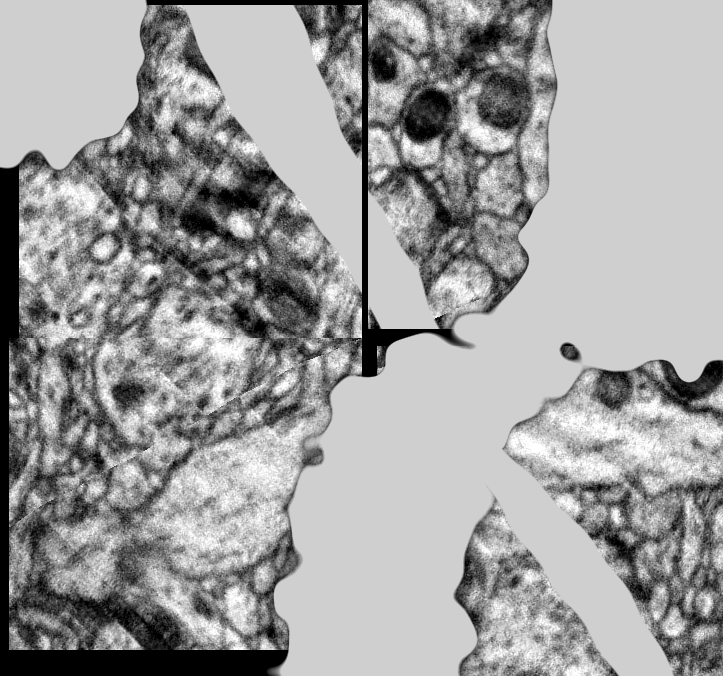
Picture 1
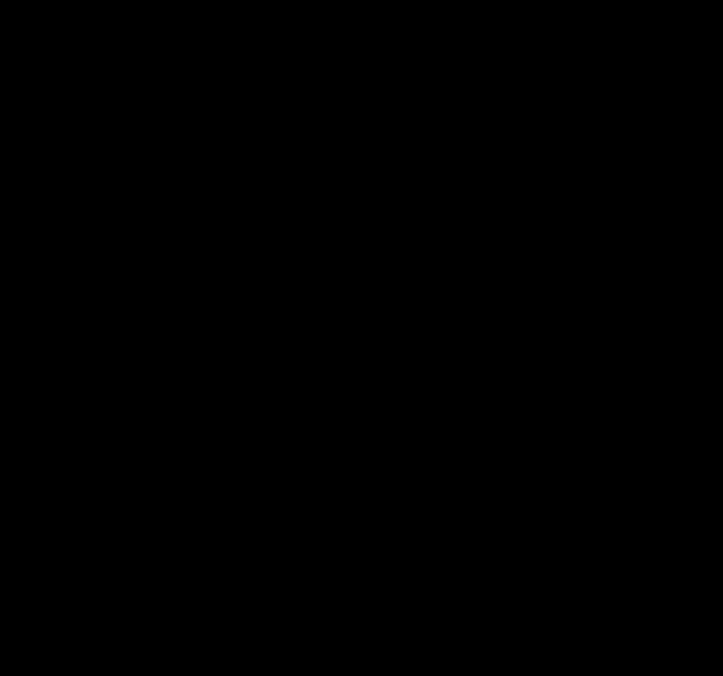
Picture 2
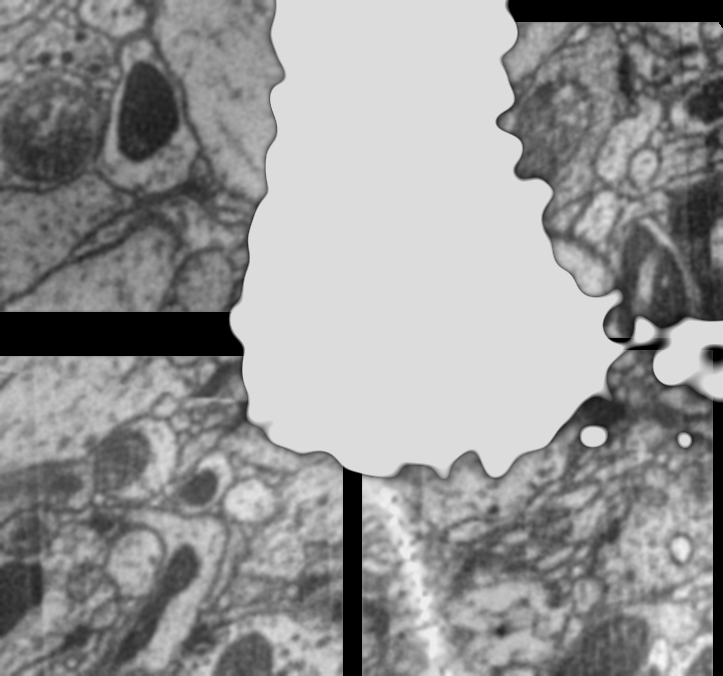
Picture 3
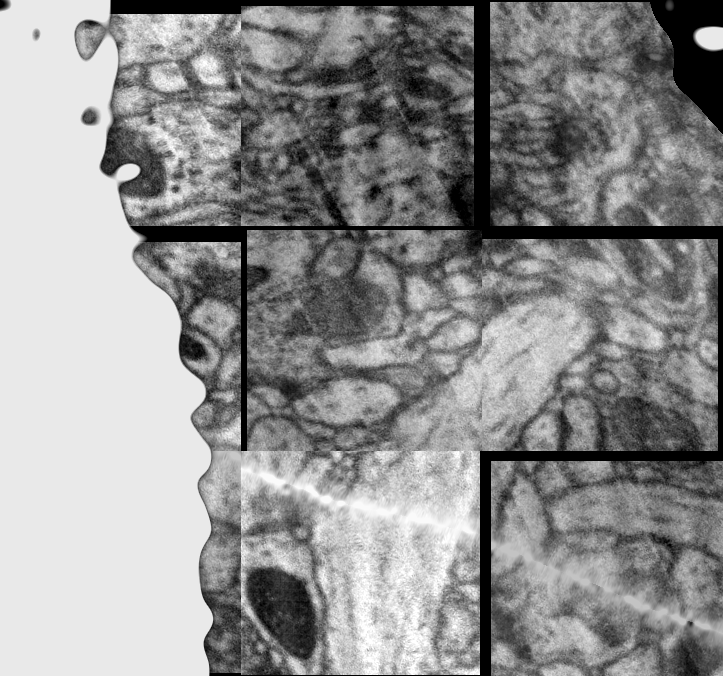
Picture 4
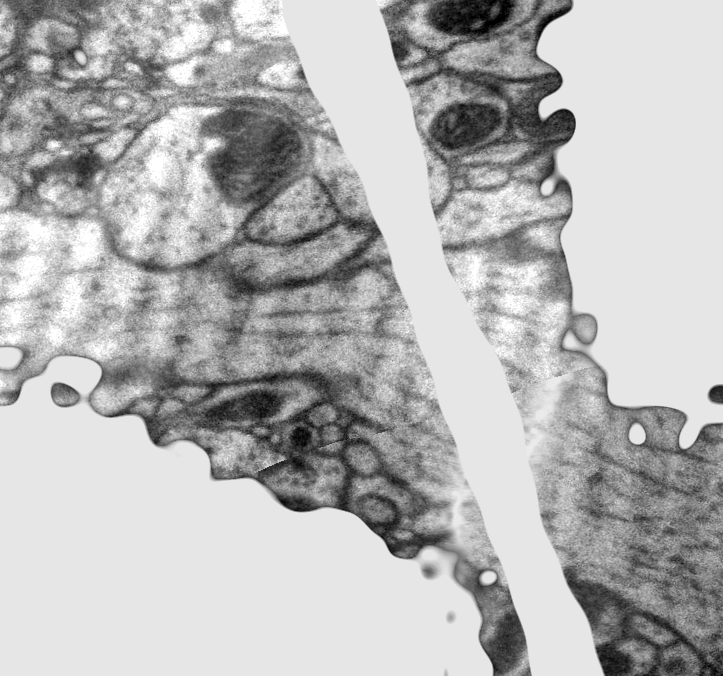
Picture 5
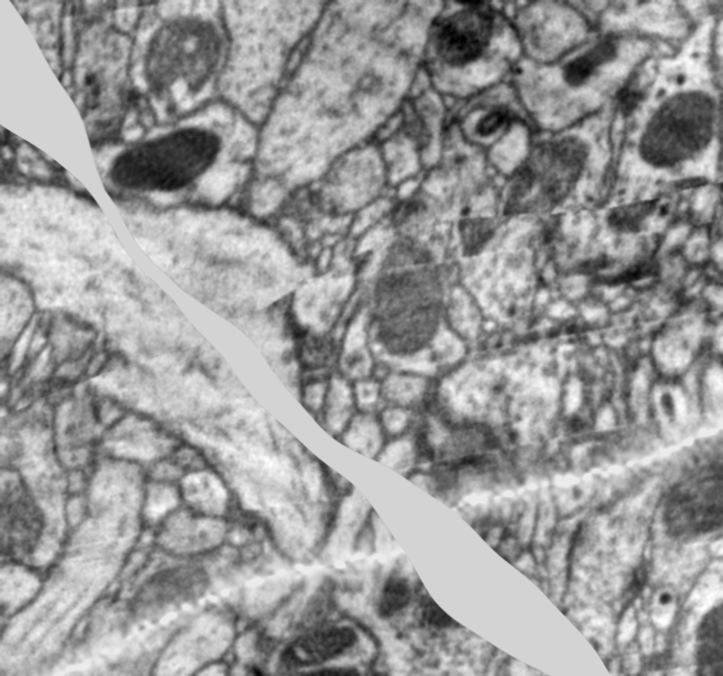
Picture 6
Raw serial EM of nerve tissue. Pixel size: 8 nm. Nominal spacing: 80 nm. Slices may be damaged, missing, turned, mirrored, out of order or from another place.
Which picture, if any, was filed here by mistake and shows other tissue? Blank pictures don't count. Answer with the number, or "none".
5

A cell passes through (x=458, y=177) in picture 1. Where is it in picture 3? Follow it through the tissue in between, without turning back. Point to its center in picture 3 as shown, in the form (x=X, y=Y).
(x=191, y=452)

